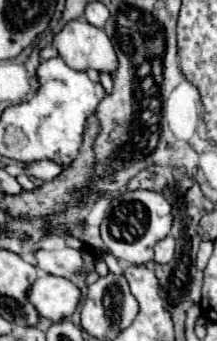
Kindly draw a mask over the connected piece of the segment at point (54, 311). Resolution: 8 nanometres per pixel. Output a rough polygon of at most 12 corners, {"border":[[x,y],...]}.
{"border":[[45,275],[29,301],[43,317],[75,313],[81,289],[65,277]]}

